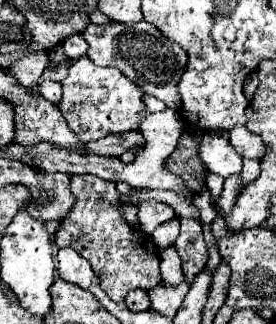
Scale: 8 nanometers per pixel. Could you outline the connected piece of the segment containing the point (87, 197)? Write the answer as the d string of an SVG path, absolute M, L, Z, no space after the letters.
M79 174L73 176L71 190L77 198L77 204L59 224L55 244L59 248L69 246L79 252L91 264L93 272L103 284L103 290L113 302L123 302L129 290L141 288L147 292L161 284L159 250L149 234L135 230L125 222L119 210L121 198L115 188L115 182L101 180L93 174Z

